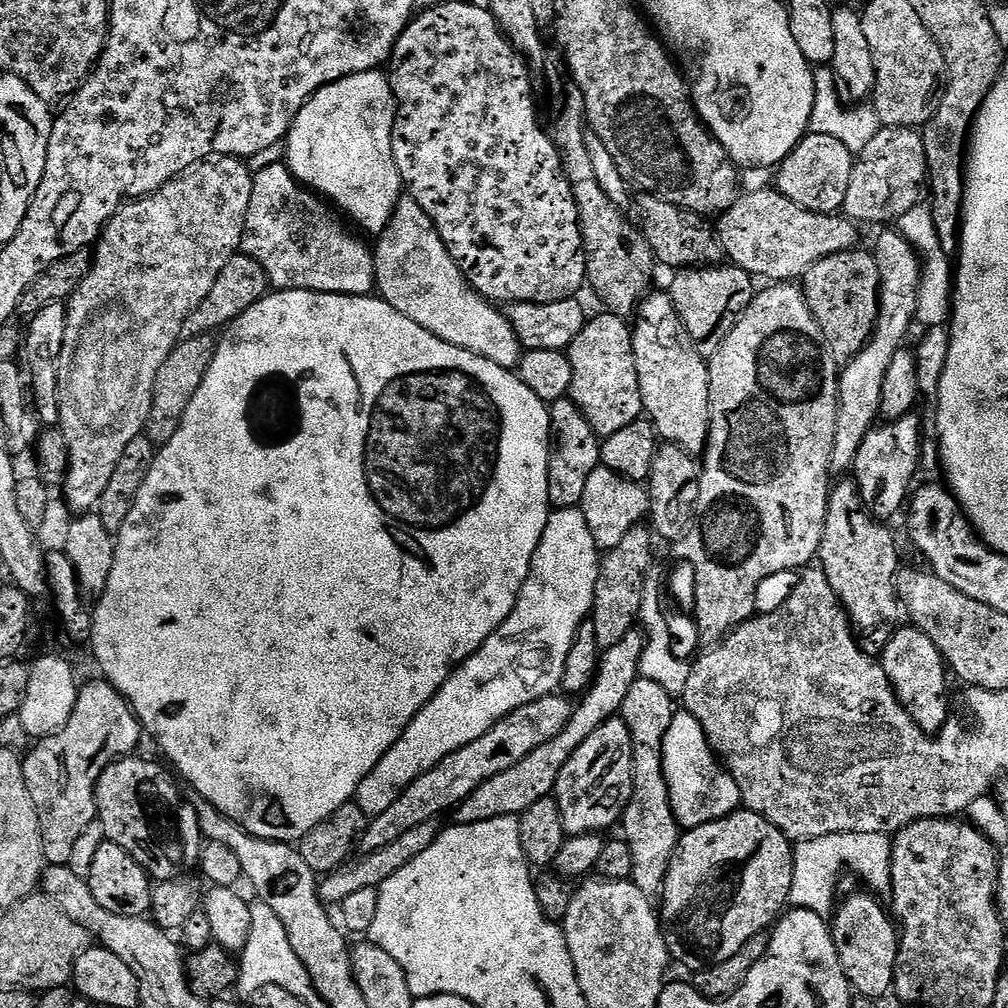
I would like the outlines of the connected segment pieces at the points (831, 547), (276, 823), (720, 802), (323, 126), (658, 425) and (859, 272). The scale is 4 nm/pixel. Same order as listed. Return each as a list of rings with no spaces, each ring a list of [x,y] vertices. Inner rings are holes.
[[[847,479],[840,480],[837,484],[835,481],[828,493],[826,526],[818,553],[818,568],[823,572],[826,582],[830,582],[834,594],[840,599],[840,605],[848,616],[848,622],[861,649],[869,656],[879,657],[884,651],[886,642],[890,642],[892,637],[894,631],[892,619],[902,612],[902,605],[896,594],[896,573],[900,571],[902,561],[900,561],[900,552],[896,549],[896,540],[888,529],[889,525],[868,513],[855,479]]]
[[[272,290],[272,291],[269,291],[269,292],[268,292],[268,293],[267,293],[267,294],[265,294],[265,296],[263,296],[263,298],[262,298],[262,299],[261,299],[261,300],[257,300],[257,301],[256,301],[256,303],[254,303],[254,304],[251,304],[251,306],[249,306],[249,308],[245,308],[245,309],[244,309],[244,311],[243,311],[243,312],[241,312],[241,313],[240,313],[240,315],[239,315],[239,316],[237,316],[237,317],[236,317],[236,319],[235,319],[235,320],[233,320],[233,321],[232,321],[232,323],[231,323],[231,324],[229,324],[229,325],[227,325],[227,327],[225,327],[225,328],[224,328],[224,329],[223,329],[223,332],[222,332],[222,335],[224,335],[224,337],[222,337],[222,338],[221,338],[221,337],[219,337],[219,340],[218,340],[218,343],[217,343],[217,345],[216,345],[216,353],[215,353],[215,354],[214,354],[214,362],[210,362],[210,370],[209,370],[209,371],[208,371],[208,373],[207,373],[207,374],[206,374],[206,378],[202,378],[202,386],[198,386],[198,394],[194,394],[194,398],[193,398],[193,399],[192,399],[192,401],[191,401],[191,402],[190,402],[190,406],[186,406],[186,414],[185,414],[185,415],[184,415],[184,417],[183,417],[183,418],[182,418],[182,422],[181,422],[181,423],[180,423],[180,425],[179,425],[179,426],[178,426],[178,430],[177,430],[177,431],[176,431],[176,433],[175,433],[175,434],[174,434],[174,438],[170,438],[170,442],[166,442],[166,443],[165,443],[165,444],[163,444],[163,446],[162,446],[162,447],[161,447],[161,448],[160,448],[160,449],[159,449],[159,451],[157,451],[157,452],[160,452],[160,453],[158,453],[158,454],[157,454],[157,456],[156,456],[156,453],[155,453],[155,456],[154,456],[154,459],[153,459],[153,460],[152,460],[152,461],[151,461],[151,464],[150,464],[150,467],[149,467],[149,468],[148,468],[148,469],[147,469],[147,471],[145,471],[145,473],[144,473],[144,481],[143,481],[143,482],[142,482],[142,483],[141,483],[141,484],[140,484],[140,489],[138,489],[138,490],[137,490],[137,492],[136,492],[136,500],[135,500],[135,502],[134,502],[134,503],[132,503],[132,509],[130,509],[130,511],[128,511],[128,513],[127,513],[127,514],[125,514],[125,515],[124,515],[124,518],[123,518],[123,520],[121,520],[121,521],[119,521],[119,524],[118,524],[118,531],[117,531],[117,532],[116,532],[116,533],[115,533],[115,536],[114,536],[114,539],[115,539],[115,541],[116,541],[116,549],[115,549],[115,550],[114,550],[114,570],[110,570],[110,582],[106,582],[106,590],[105,590],[105,591],[104,591],[104,592],[103,592],[103,594],[101,594],[101,595],[100,595],[100,596],[99,596],[99,598],[98,598],[98,602],[99,602],[99,603],[97,603],[97,604],[100,604],[100,603],[101,603],[101,604],[100,604],[100,605],[98,605],[98,606],[97,606],[97,605],[95,605],[95,608],[94,608],[94,645],[95,645],[95,644],[96,644],[96,660],[97,660],[97,662],[98,662],[98,663],[100,663],[100,664],[104,664],[104,672],[105,672],[105,673],[104,673],[104,672],[103,672],[103,675],[104,675],[104,676],[105,676],[105,677],[106,677],[106,679],[107,679],[107,681],[108,681],[108,683],[109,683],[109,684],[113,684],[113,685],[114,685],[114,686],[115,686],[115,687],[116,687],[116,689],[118,689],[118,690],[119,690],[119,692],[120,692],[120,693],[122,693],[122,695],[123,695],[123,696],[125,696],[125,698],[127,698],[127,700],[128,700],[128,705],[129,705],[129,706],[130,706],[130,707],[131,707],[131,708],[132,708],[132,713],[133,713],[133,714],[134,714],[134,715],[135,715],[135,716],[136,716],[136,717],[138,717],[138,718],[139,718],[139,719],[140,719],[140,727],[141,727],[141,729],[143,729],[143,731],[144,731],[144,732],[145,732],[145,733],[147,733],[147,735],[148,735],[148,732],[149,732],[149,734],[150,734],[150,735],[152,735],[152,736],[153,736],[153,738],[154,738],[154,739],[156,739],[156,744],[157,744],[157,746],[158,746],[158,747],[160,747],[160,748],[161,748],[161,750],[162,750],[162,751],[164,751],[164,756],[165,756],[165,758],[164,758],[164,757],[163,757],[163,759],[164,759],[164,760],[165,760],[165,761],[167,761],[167,763],[168,763],[168,764],[169,764],[169,765],[171,765],[171,764],[170,764],[170,763],[172,763],[172,764],[173,764],[173,766],[174,766],[174,767],[176,767],[176,772],[177,772],[177,773],[176,773],[176,772],[175,772],[175,775],[176,775],[176,776],[177,776],[177,777],[179,777],[179,776],[178,776],[178,775],[180,775],[180,776],[181,776],[181,778],[182,778],[182,779],[184,779],[184,780],[185,780],[185,782],[186,782],[186,783],[188,783],[188,784],[189,784],[189,786],[190,786],[190,787],[192,787],[192,788],[193,788],[193,789],[192,789],[192,790],[191,790],[191,791],[192,791],[192,792],[193,792],[193,793],[195,793],[195,795],[198,795],[198,796],[201,796],[201,797],[202,797],[202,798],[206,798],[206,802],[210,802],[210,806],[214,806],[214,807],[215,807],[215,808],[216,808],[216,809],[218,809],[218,811],[219,811],[219,812],[220,812],[220,813],[222,813],[222,814],[223,814],[223,816],[225,816],[225,817],[226,817],[226,818],[230,818],[230,819],[231,819],[231,820],[232,820],[232,821],[234,821],[234,823],[236,823],[236,824],[237,824],[237,825],[238,825],[238,826],[242,826],[242,827],[243,827],[243,828],[245,828],[245,830],[246,830],[246,831],[247,831],[247,832],[248,832],[248,833],[250,833],[250,835],[252,835],[252,836],[257,836],[257,837],[258,837],[258,838],[262,838],[262,839],[263,839],[263,840],[273,840],[273,841],[274,841],[274,842],[276,842],[276,843],[278,843],[278,844],[291,844],[291,845],[295,845],[295,844],[296,844],[296,843],[297,843],[297,842],[299,842],[299,841],[301,841],[301,840],[303,840],[303,839],[304,839],[304,837],[306,837],[306,836],[308,836],[308,835],[309,835],[309,834],[310,834],[310,830],[314,830],[314,826],[318,826],[318,825],[319,825],[319,824],[321,824],[321,823],[322,823],[322,821],[324,821],[324,820],[325,820],[325,819],[326,819],[326,818],[330,818],[330,814],[334,814],[334,810],[338,810],[338,809],[339,809],[339,808],[341,808],[341,807],[342,807],[342,806],[346,806],[346,805],[347,805],[347,804],[351,804],[351,803],[353,803],[353,800],[354,800],[354,797],[355,797],[355,795],[356,795],[356,791],[357,791],[357,790],[358,790],[358,786],[362,786],[362,782],[363,782],[363,781],[364,781],[364,779],[365,779],[365,778],[366,778],[366,777],[368,777],[368,776],[369,776],[369,774],[370,774],[370,773],[371,773],[371,772],[372,772],[372,771],[373,771],[373,770],[374,770],[374,766],[378,766],[378,762],[379,762],[379,761],[380,761],[380,760],[381,760],[381,759],[382,759],[382,758],[383,758],[383,757],[384,757],[384,756],[385,756],[385,755],[386,755],[386,754],[387,754],[387,752],[388,752],[388,751],[390,751],[390,750],[391,750],[391,748],[392,748],[392,747],[393,747],[393,746],[395,746],[395,745],[396,745],[396,743],[397,743],[397,742],[398,742],[398,738],[402,738],[402,734],[403,734],[403,733],[404,733],[404,731],[406,731],[406,730],[407,730],[407,728],[408,728],[408,727],[409,727],[409,726],[410,726],[410,722],[411,722],[411,721],[412,721],[412,720],[413,720],[413,718],[414,718],[414,717],[415,717],[415,716],[417,716],[417,715],[418,715],[418,714],[419,714],[419,712],[420,712],[420,711],[422,711],[422,709],[424,709],[424,708],[425,708],[425,706],[426,706],[426,705],[427,705],[427,704],[428,704],[428,703],[430,703],[430,702],[431,702],[431,701],[432,701],[432,700],[433,700],[433,699],[434,699],[434,697],[435,697],[435,696],[436,696],[436,695],[437,695],[437,694],[438,694],[438,690],[439,690],[439,689],[440,689],[440,688],[441,688],[441,687],[442,687],[442,686],[443,686],[443,685],[444,685],[444,683],[445,683],[445,682],[447,682],[447,680],[448,680],[448,677],[449,677],[449,676],[451,676],[451,675],[452,675],[452,673],[453,673],[453,671],[454,671],[454,670],[455,670],[455,669],[457,669],[457,668],[459,668],[459,667],[460,667],[460,665],[461,665],[461,664],[463,664],[463,663],[464,663],[464,661],[465,661],[465,660],[467,660],[467,659],[468,659],[468,657],[469,657],[469,656],[473,656],[473,655],[474,655],[474,654],[475,654],[475,652],[477,652],[477,651],[478,651],[478,650],[479,650],[479,648],[481,648],[481,646],[482,646],[482,645],[484,645],[484,644],[485,644],[485,642],[486,642],[486,641],[488,641],[488,640],[489,640],[489,639],[490,639],[490,638],[491,638],[491,636],[493,636],[493,635],[494,635],[494,633],[496,633],[496,632],[497,632],[497,630],[499,630],[499,629],[500,629],[500,627],[501,627],[501,626],[503,626],[503,625],[504,625],[504,623],[505,623],[505,622],[506,622],[506,618],[507,618],[507,617],[508,617],[508,616],[509,616],[509,615],[510,615],[510,614],[511,614],[511,612],[512,612],[512,611],[513,611],[513,610],[514,610],[514,606],[515,606],[515,605],[516,605],[516,599],[517,599],[517,598],[518,598],[518,597],[519,597],[519,596],[520,596],[520,591],[521,591],[521,590],[522,590],[522,586],[523,586],[523,585],[524,585],[524,583],[525,583],[525,582],[526,582],[526,578],[527,578],[527,577],[528,577],[528,572],[529,572],[529,571],[530,571],[530,569],[531,569],[531,568],[532,568],[532,559],[533,559],[533,558],[534,558],[534,554],[535,554],[535,553],[536,553],[536,551],[537,551],[537,550],[538,550],[538,542],[539,542],[539,541],[540,541],[540,539],[541,539],[541,538],[542,538],[542,534],[543,534],[543,533],[544,533],[544,531],[545,531],[545,530],[546,530],[546,522],[547,522],[547,521],[548,521],[548,518],[549,518],[549,515],[550,515],[550,505],[549,505],[549,503],[548,503],[548,458],[549,458],[549,455],[550,455],[550,441],[551,441],[551,440],[552,440],[552,413],[551,413],[551,411],[550,411],[550,408],[549,408],[549,405],[548,405],[548,404],[547,404],[547,403],[544,403],[544,402],[543,402],[543,401],[541,401],[541,400],[540,400],[540,399],[539,399],[539,398],[538,398],[538,395],[536,395],[536,394],[535,394],[535,392],[534,392],[534,391],[533,391],[533,390],[531,390],[531,388],[530,388],[530,386],[528,386],[528,385],[526,385],[526,384],[524,384],[524,381],[523,381],[523,380],[521,380],[521,379],[520,379],[520,377],[519,377],[519,375],[517,375],[517,373],[516,373],[516,372],[515,372],[515,371],[512,371],[512,370],[509,370],[509,369],[507,369],[507,368],[503,368],[503,367],[502,367],[502,366],[498,366],[498,365],[497,365],[497,364],[495,364],[495,363],[494,363],[494,362],[490,362],[490,361],[489,361],[489,360],[487,360],[487,359],[486,359],[486,358],[482,358],[482,357],[481,357],[481,356],[475,356],[475,355],[474,355],[474,354],[473,354],[473,352],[467,352],[467,351],[466,351],[466,350],[462,350],[462,349],[461,349],[461,348],[459,348],[459,347],[458,347],[458,346],[454,346],[454,345],[453,345],[453,344],[451,344],[451,343],[450,343],[450,342],[446,342],[446,341],[445,341],[445,340],[443,340],[443,339],[442,339],[442,338],[438,338],[438,337],[437,337],[437,336],[435,336],[435,335],[434,335],[434,334],[430,334],[430,333],[429,333],[429,332],[428,332],[428,331],[426,331],[426,330],[425,330],[425,328],[423,328],[423,327],[422,327],[422,326],[418,326],[418,322],[410,322],[410,318],[406,318],[406,314],[398,314],[398,310],[394,310],[394,306],[390,306],[390,305],[389,305],[389,304],[388,304],[388,303],[386,303],[386,301],[384,301],[384,300],[382,300],[382,299],[380,299],[380,297],[379,297],[379,295],[376,295],[376,294],[373,294],[373,295],[370,295],[370,296],[343,296],[343,295],[342,295],[342,294],[330,294],[330,293],[329,293],[329,292],[311,292],[311,291],[310,291],[310,290],[286,290],[286,291],[285,291],[285,292],[282,292],[282,291],[279,291],[279,290]]]
[[[687,710],[675,713],[664,739],[664,777],[672,813],[681,829],[700,828],[715,820],[726,818],[741,807],[740,791],[728,769],[708,744],[698,718]]]
[[[380,70],[359,72],[327,84],[304,103],[286,137],[286,163],[292,175],[305,188],[331,201],[349,221],[352,219],[357,224],[357,229],[365,228],[373,234],[384,231],[397,202],[402,198],[402,181],[392,145],[392,130],[396,127],[396,99],[392,93],[391,79],[382,73]]]
[[[649,295],[641,303],[634,316],[632,328],[632,345],[634,346],[634,362],[638,366],[638,382],[647,419],[655,428],[661,441],[669,440],[688,452],[703,453],[708,447],[708,360],[698,354],[678,310],[672,304],[671,295]]]
[[[860,251],[843,252],[819,260],[802,278],[802,291],[810,306],[810,314],[814,314],[822,330],[824,341],[828,343],[828,351],[840,362],[854,359],[868,344],[872,339],[873,330],[876,329],[876,319],[880,313],[880,271],[876,265],[876,257],[871,251]]]

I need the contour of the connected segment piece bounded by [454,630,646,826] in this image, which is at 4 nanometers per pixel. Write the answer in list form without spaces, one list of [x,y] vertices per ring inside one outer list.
[[[633,630],[618,642],[618,646],[610,646],[603,649],[600,665],[596,671],[596,678],[583,693],[582,699],[575,705],[570,722],[546,746],[538,746],[538,750],[530,750],[518,766],[513,766],[510,770],[505,770],[503,774],[497,774],[490,778],[490,782],[482,782],[478,790],[474,790],[472,796],[467,796],[456,809],[454,809],[455,823],[460,826],[470,824],[484,824],[494,818],[503,816],[515,816],[520,818],[524,812],[530,810],[536,802],[551,797],[556,791],[558,774],[562,774],[562,766],[570,762],[574,750],[598,730],[606,721],[613,719],[619,713],[622,702],[626,702],[626,694],[630,694],[630,686],[634,686],[636,680],[641,679],[640,659],[644,649],[645,633],[640,630]]]

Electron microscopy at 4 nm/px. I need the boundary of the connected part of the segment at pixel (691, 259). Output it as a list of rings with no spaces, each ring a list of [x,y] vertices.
[[[637,191],[636,212],[640,215],[638,227],[644,233],[653,257],[660,260],[671,270],[681,268],[699,268],[701,266],[716,266],[725,259],[724,248],[720,245],[717,229],[712,228],[707,219],[666,202],[662,198],[652,196],[648,192]]]

